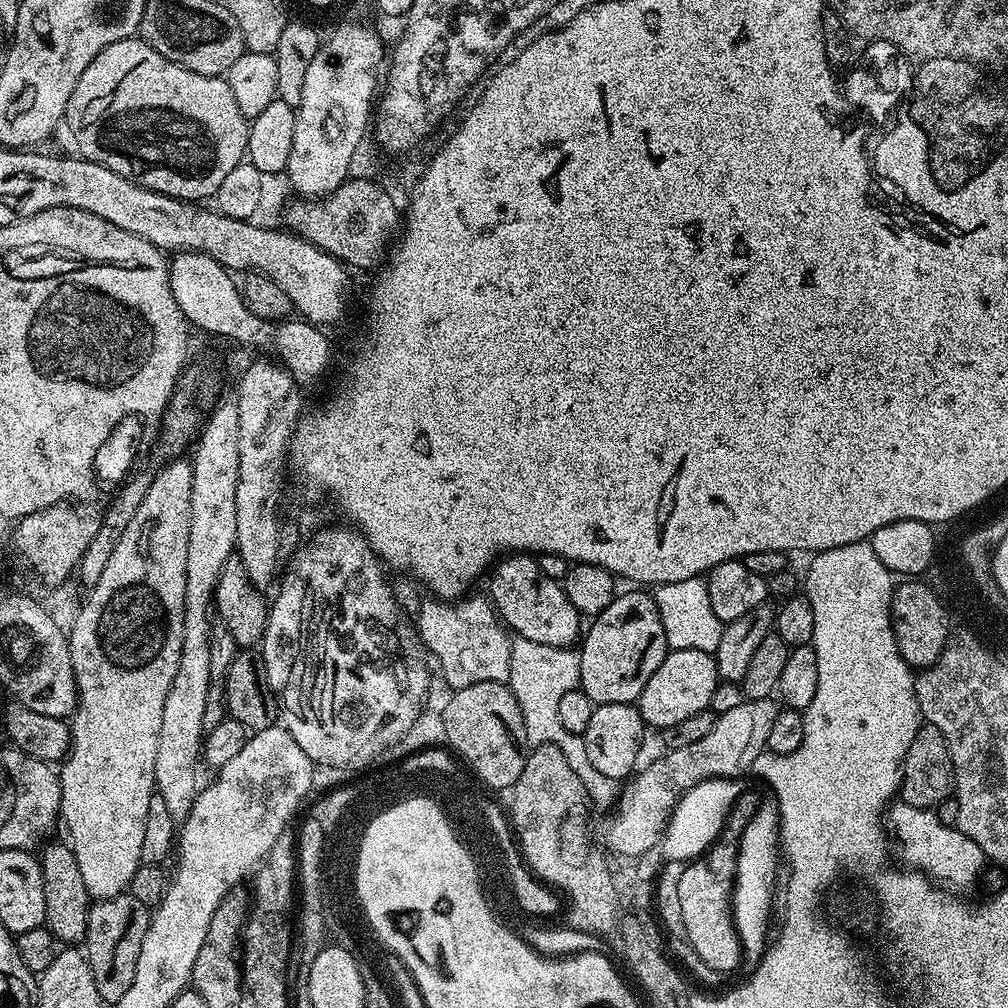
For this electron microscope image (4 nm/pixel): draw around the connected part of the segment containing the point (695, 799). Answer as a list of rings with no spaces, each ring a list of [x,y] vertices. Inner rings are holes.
[[[716,777],[694,786],[675,805],[667,827],[665,853],[667,860],[690,862],[703,855],[724,828],[734,802],[746,790],[745,781],[739,777]]]

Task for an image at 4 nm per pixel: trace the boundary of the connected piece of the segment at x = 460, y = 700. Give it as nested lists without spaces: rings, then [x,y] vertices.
[[[478,682],[472,686],[462,687],[455,689],[450,695],[452,695],[446,702],[444,710],[442,712],[442,728],[446,734],[447,740],[451,746],[467,761],[467,767],[473,772],[473,775],[484,785],[484,783],[496,790],[511,789],[513,785],[518,781],[523,767],[526,762],[525,749],[522,750],[522,746],[527,743],[525,738],[525,722],[522,721],[521,707],[517,704],[517,699],[514,698],[512,689],[508,687],[507,683],[496,682]]]

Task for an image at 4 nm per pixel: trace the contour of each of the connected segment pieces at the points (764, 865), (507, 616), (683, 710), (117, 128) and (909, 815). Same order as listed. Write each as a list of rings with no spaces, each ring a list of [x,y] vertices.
[[[772,796],[763,797],[740,839],[736,878],[732,889],[732,921],[735,922],[735,930],[739,934],[741,967],[748,972],[755,971],[767,951],[769,908],[772,904],[778,866],[780,867],[779,834],[780,809],[776,799]]]
[[[505,555],[491,569],[491,576],[492,581],[488,584],[489,590],[492,591],[490,603],[501,621],[513,633],[516,631],[515,635],[519,639],[542,642],[542,646],[558,646],[559,648],[572,648],[581,639],[580,612],[574,610],[570,598],[566,598],[563,583],[554,578],[546,578],[546,574],[542,574],[540,561],[535,555]]]
[[[672,650],[668,657],[650,674],[650,682],[642,690],[638,707],[640,717],[649,729],[663,730],[694,718],[694,714],[705,711],[718,683],[716,658],[711,652],[702,650]]]
[[[129,38],[106,46],[82,70],[74,94],[64,111],[63,123],[83,159],[106,166],[143,188],[173,196],[176,200],[204,202],[215,197],[226,174],[238,166],[248,150],[249,117],[238,110],[227,79],[198,74],[175,64],[154,50],[145,40]]]
[[[896,802],[887,809],[886,824],[891,835],[892,832],[896,835],[896,840],[900,843],[900,856],[908,863],[905,865],[909,869],[923,872],[933,881],[952,890],[968,888],[979,878],[980,871],[984,864],[986,865],[985,854],[978,844],[966,838],[966,834],[962,834],[959,828],[951,823],[943,824],[936,814],[926,808]]]

